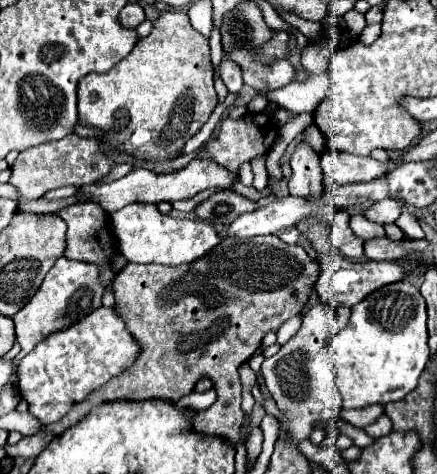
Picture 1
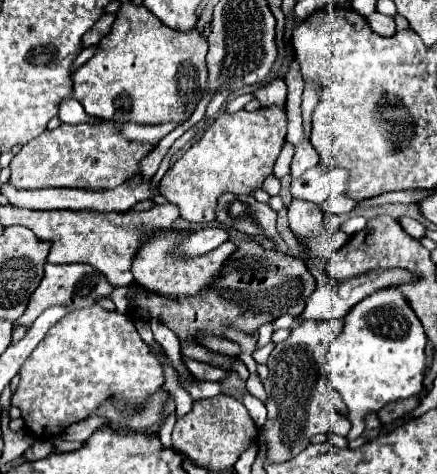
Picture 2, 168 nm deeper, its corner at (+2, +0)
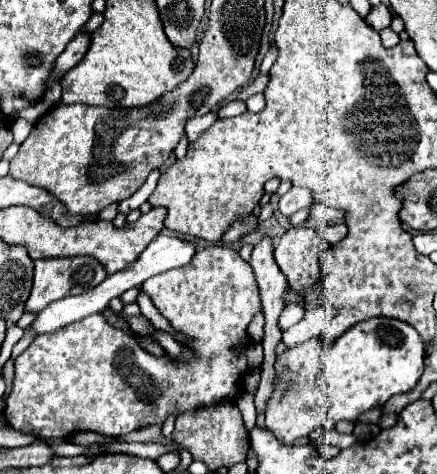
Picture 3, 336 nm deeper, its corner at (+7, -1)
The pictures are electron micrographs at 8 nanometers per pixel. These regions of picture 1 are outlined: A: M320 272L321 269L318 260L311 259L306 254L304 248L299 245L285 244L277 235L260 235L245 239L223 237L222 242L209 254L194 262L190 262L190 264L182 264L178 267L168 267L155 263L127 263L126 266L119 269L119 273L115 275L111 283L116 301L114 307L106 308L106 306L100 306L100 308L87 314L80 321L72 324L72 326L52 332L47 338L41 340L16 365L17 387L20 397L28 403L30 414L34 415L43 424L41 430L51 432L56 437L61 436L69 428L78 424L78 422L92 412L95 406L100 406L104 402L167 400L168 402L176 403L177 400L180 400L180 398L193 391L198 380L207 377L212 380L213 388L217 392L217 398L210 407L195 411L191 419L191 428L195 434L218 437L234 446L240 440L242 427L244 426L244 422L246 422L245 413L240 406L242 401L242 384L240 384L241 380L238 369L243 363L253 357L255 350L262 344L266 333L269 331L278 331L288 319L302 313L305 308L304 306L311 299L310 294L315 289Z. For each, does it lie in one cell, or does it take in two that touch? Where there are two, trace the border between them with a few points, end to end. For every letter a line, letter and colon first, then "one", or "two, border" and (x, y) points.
A: two, border (114, 307), (140, 347), (135, 362), (94, 389), (58, 421), (43, 425)

